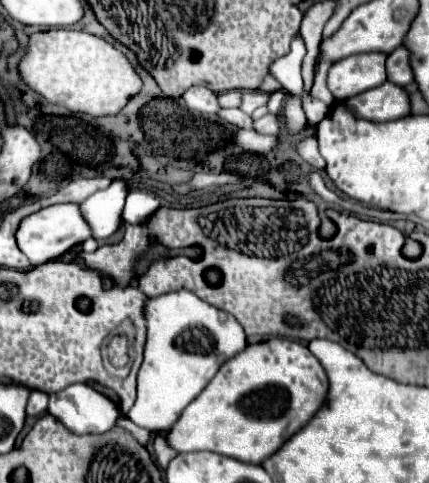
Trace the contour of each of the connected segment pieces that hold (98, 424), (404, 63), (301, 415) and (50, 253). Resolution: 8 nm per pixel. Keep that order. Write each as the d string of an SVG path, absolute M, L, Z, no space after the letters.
M82 383L70 385L64 391L50 395L48 413L78 435L106 433L122 415L108 397Z
M398 47L386 59L386 75L388 75L388 81L392 81L392 83L396 83L400 87L406 87L412 81L412 69L410 69L410 61L408 61L408 51L404 47Z
M282 337L248 345L220 367L220 373L182 411L170 433L168 445L176 453L212 451L244 463L260 465L282 443L308 423L322 407L328 379L318 359L306 345Z
M74 203L44 207L28 217L24 217L16 231L18 247L30 259L32 265L42 265L42 263L48 263L48 261L60 257L74 245L86 241L88 237L90 237L90 227L86 225L86 221L82 221L82 215L78 213L78 205L74 205Z

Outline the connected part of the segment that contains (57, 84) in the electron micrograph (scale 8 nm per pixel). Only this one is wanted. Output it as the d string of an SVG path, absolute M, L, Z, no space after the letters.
M52 29L30 35L26 53L18 63L18 73L48 103L92 117L116 115L142 87L134 67L116 47L78 29Z

